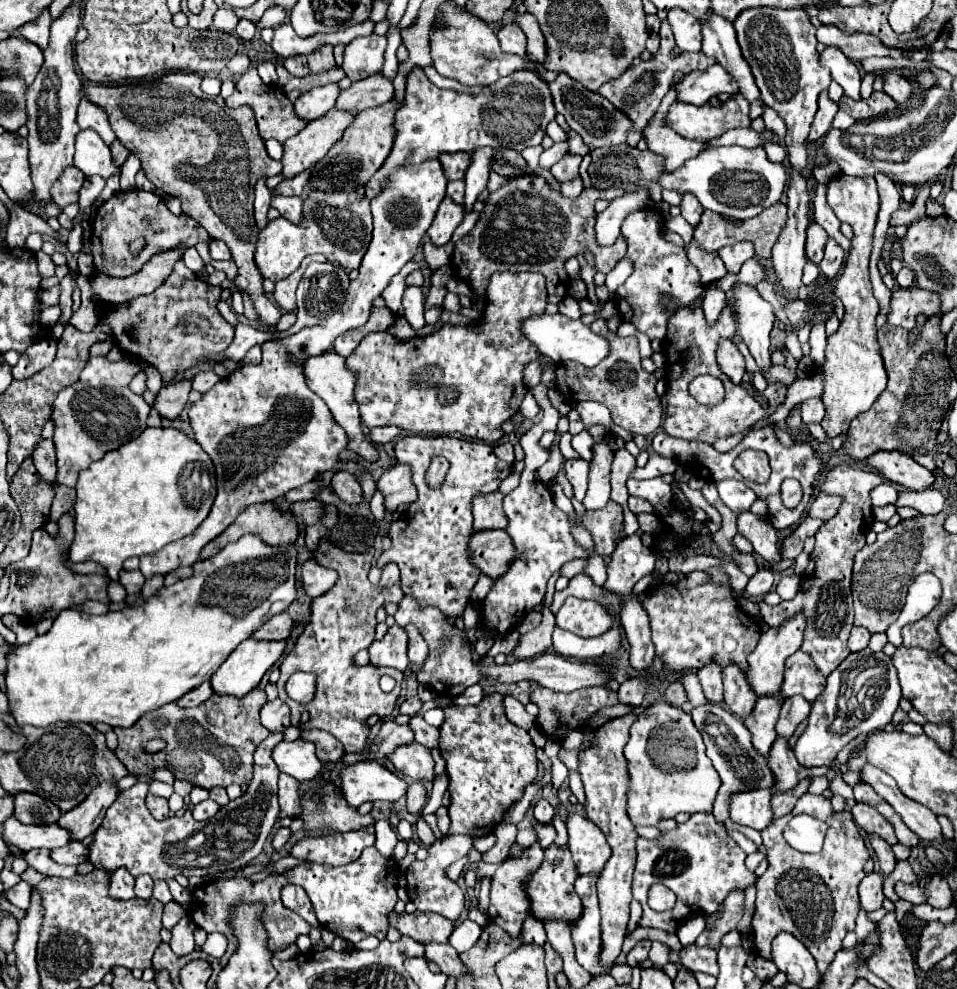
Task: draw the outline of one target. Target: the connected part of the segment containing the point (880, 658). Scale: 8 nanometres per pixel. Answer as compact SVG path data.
M870 648L852 652L826 678L826 688L812 702L808 726L794 746L798 762L806 768L830 766L844 746L862 740L870 730L878 730L890 724L900 698L902 694L896 668L884 652L872 652Z

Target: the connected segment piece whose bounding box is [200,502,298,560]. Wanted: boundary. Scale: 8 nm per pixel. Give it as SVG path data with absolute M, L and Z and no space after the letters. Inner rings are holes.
M270 502L250 506L232 522L232 526L228 526L228 530L224 530L224 534L216 536L202 548L200 560L216 556L222 546L240 540L244 534L256 534L268 546L292 546L298 536L298 526L294 520L284 518Z

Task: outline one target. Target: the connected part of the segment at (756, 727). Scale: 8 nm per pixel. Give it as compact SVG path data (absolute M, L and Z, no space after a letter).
M774 694L772 698L758 698L750 716L742 718L744 726L752 734L752 746L762 756L766 756L770 752L770 746L776 740L774 724L776 724L778 712L780 712L780 704L782 704L780 694Z

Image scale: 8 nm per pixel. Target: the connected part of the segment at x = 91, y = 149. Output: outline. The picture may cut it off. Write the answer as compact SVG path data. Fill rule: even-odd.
M80 130L76 134L76 154L74 154L74 166L84 176L102 176L108 178L116 172L120 172L118 166L112 164L110 150L104 142L100 142L100 136L94 134L94 130Z

